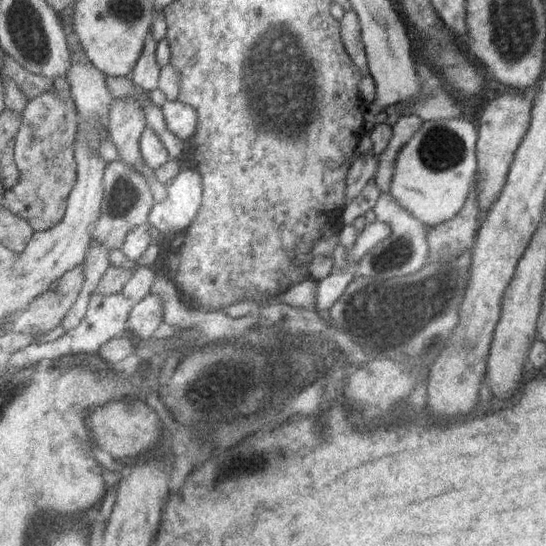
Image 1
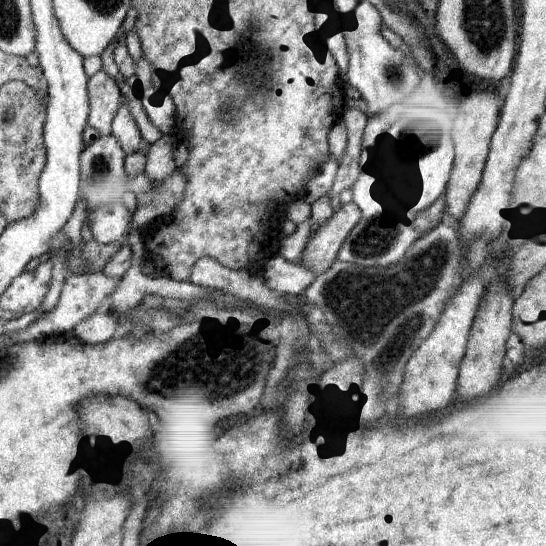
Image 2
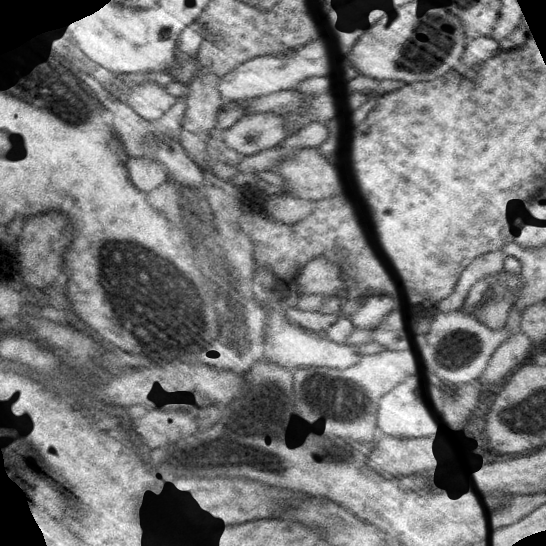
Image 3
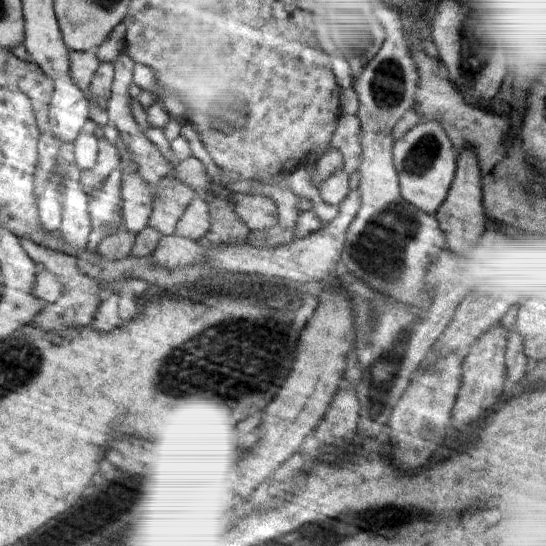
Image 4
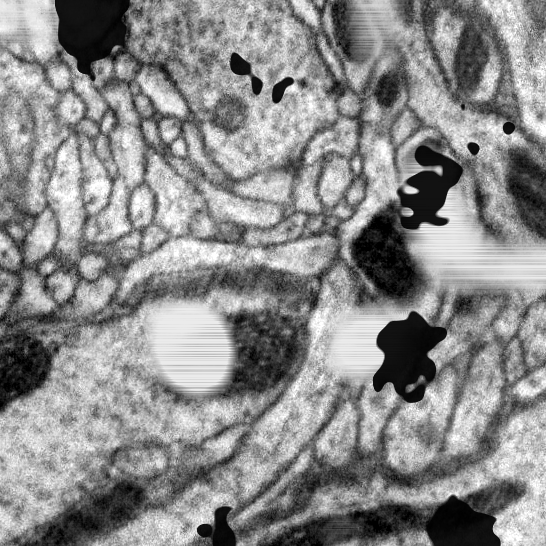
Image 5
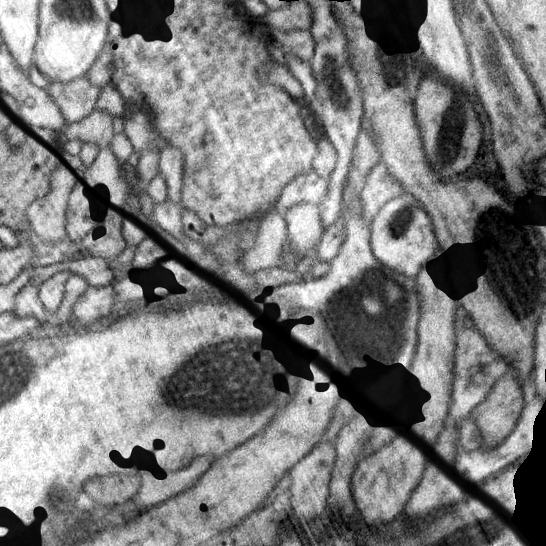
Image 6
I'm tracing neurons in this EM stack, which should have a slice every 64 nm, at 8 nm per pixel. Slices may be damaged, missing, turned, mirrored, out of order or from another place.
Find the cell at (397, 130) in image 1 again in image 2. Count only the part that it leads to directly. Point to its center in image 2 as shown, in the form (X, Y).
(376, 128)

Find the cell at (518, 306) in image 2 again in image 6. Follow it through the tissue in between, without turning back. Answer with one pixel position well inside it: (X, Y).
(497, 416)

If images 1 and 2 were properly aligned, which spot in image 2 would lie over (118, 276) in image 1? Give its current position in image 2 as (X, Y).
(93, 259)

